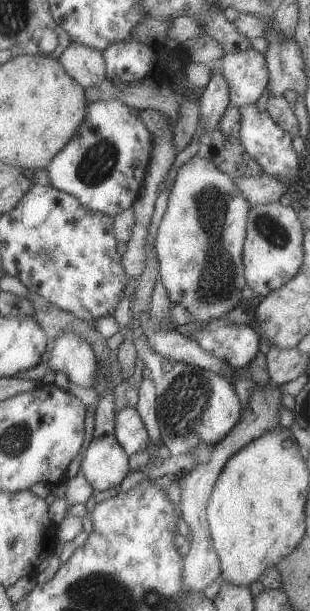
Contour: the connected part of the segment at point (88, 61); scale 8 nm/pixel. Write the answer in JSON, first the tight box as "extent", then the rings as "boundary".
{"extent":[58,41,106,87],"boundary":[[[71,41],[58,59],[65,71],[81,87],[95,87],[106,78],[106,61],[102,51]]]}

